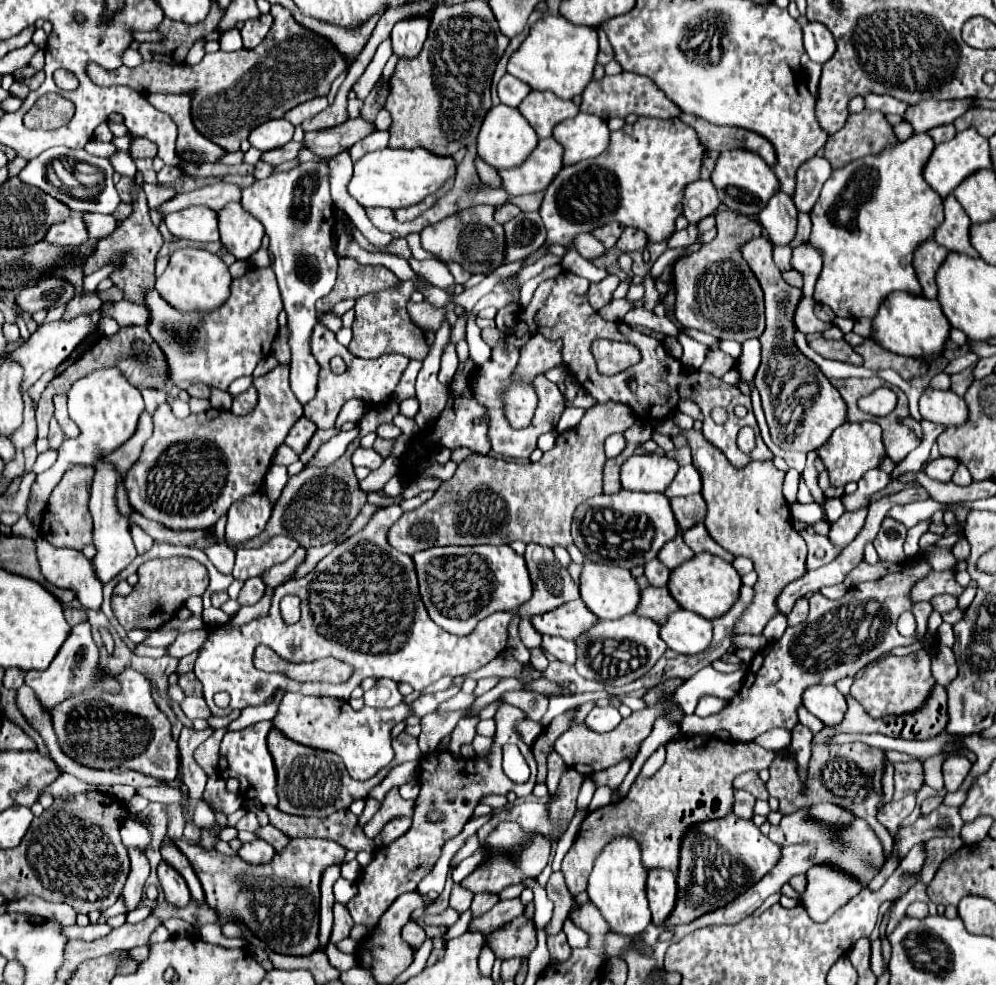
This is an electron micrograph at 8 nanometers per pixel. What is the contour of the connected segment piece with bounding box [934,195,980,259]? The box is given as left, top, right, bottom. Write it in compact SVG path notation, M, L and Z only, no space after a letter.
M954 195L944 199L944 213L946 213L946 219L938 227L938 233L934 233L934 241L938 245L946 247L950 253L962 253L962 255L968 255L974 259L980 257L976 253L976 249L970 245L972 221L966 215L966 211L962 209L962 205L958 205Z

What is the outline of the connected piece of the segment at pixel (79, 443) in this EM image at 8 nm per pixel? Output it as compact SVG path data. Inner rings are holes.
M108 367L108 369L94 371L88 377L82 377L68 391L68 413L70 413L70 419L80 427L80 435L74 439L66 439L58 448L54 467L50 467L46 473L42 473L34 481L30 489L30 497L28 497L26 517L30 521L40 517L40 509L48 501L48 491L60 481L62 471L71 469L77 464L91 465L96 457L106 457L112 451L116 451L120 445L124 445L136 433L142 411L144 411L144 401L140 391L132 387L118 369Z

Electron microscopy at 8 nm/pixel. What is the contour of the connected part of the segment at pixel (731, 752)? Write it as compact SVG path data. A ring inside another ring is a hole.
M712 735L710 737L686 737L686 739L678 739L674 743L668 743L666 761L658 769L656 775L638 777L634 781L630 793L626 795L626 799L606 805L604 815L602 815L602 809L590 811L586 815L586 819L582 821L582 827L580 827L576 841L572 843L570 851L564 855L564 861L562 861L562 873L566 877L566 885L568 885L568 891L572 893L572 897L576 897L580 891L586 891L590 871L594 867L594 861L602 853L602 849L612 839L624 837L624 835L638 841L640 851L642 851L642 863L644 863L646 869L670 869L670 871L678 873L680 845L682 845L686 833L702 821L726 817L732 811L732 805L734 805L734 789L732 789L734 777L738 777L740 773L746 773L746 771L758 773L762 769L768 769L778 755L780 755L778 751L768 751L768 749L756 745L754 741L750 741L750 743L742 743L742 741L724 743L724 741L714 739Z

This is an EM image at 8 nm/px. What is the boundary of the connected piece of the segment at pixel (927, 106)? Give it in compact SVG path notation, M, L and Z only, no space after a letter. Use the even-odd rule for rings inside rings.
M974 99L962 101L920 101L918 105L908 107L904 119L912 123L916 133L926 133L932 127L948 125L962 113L974 107Z

